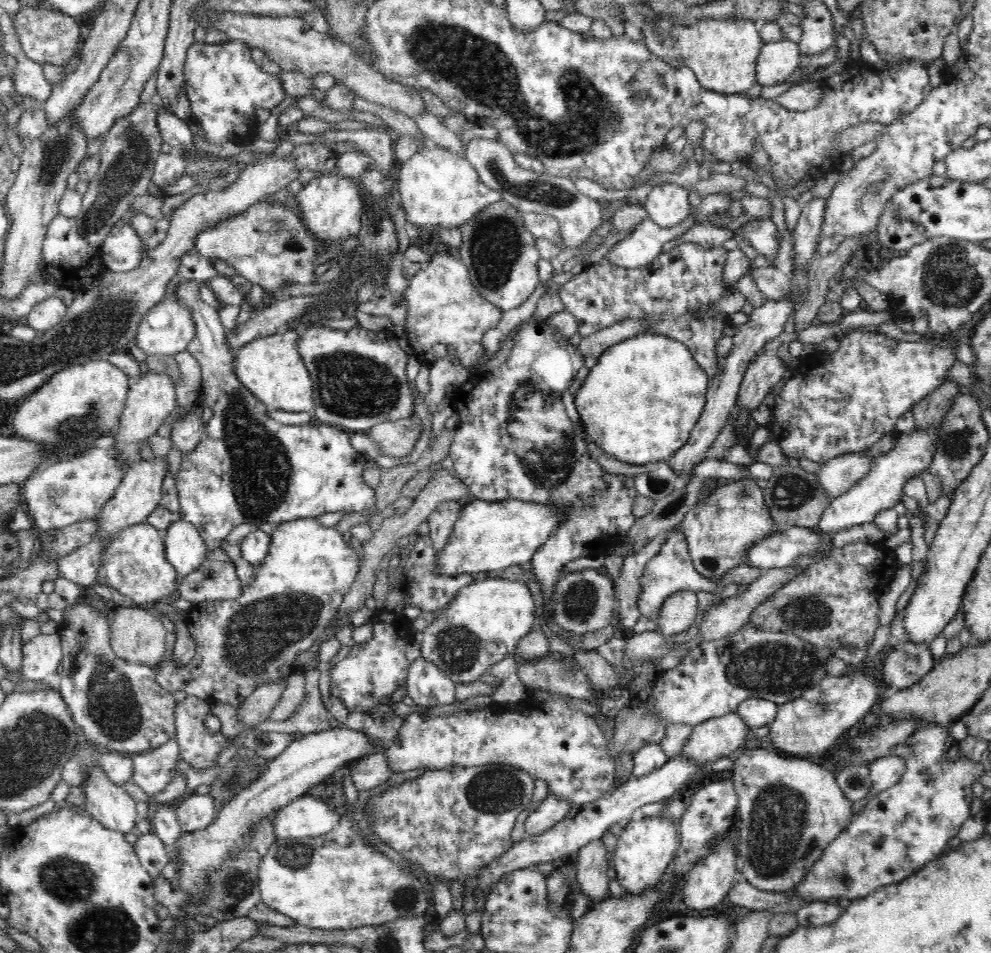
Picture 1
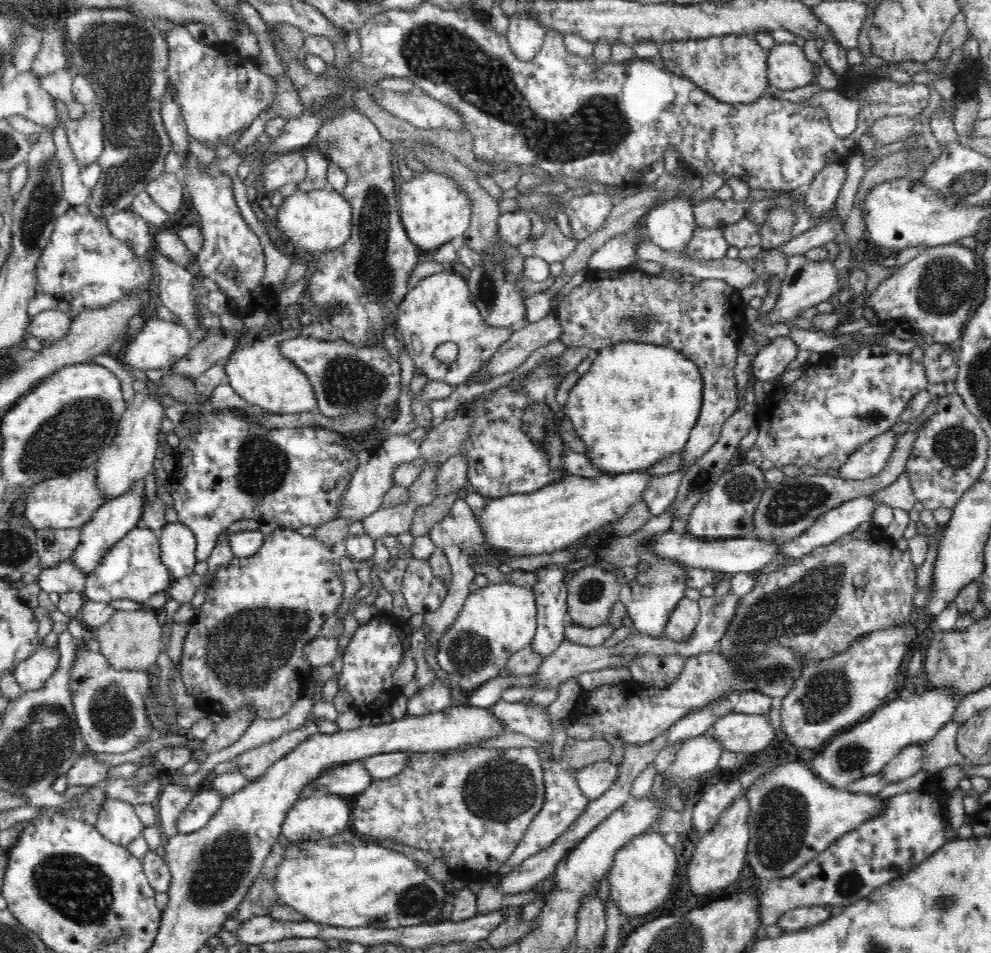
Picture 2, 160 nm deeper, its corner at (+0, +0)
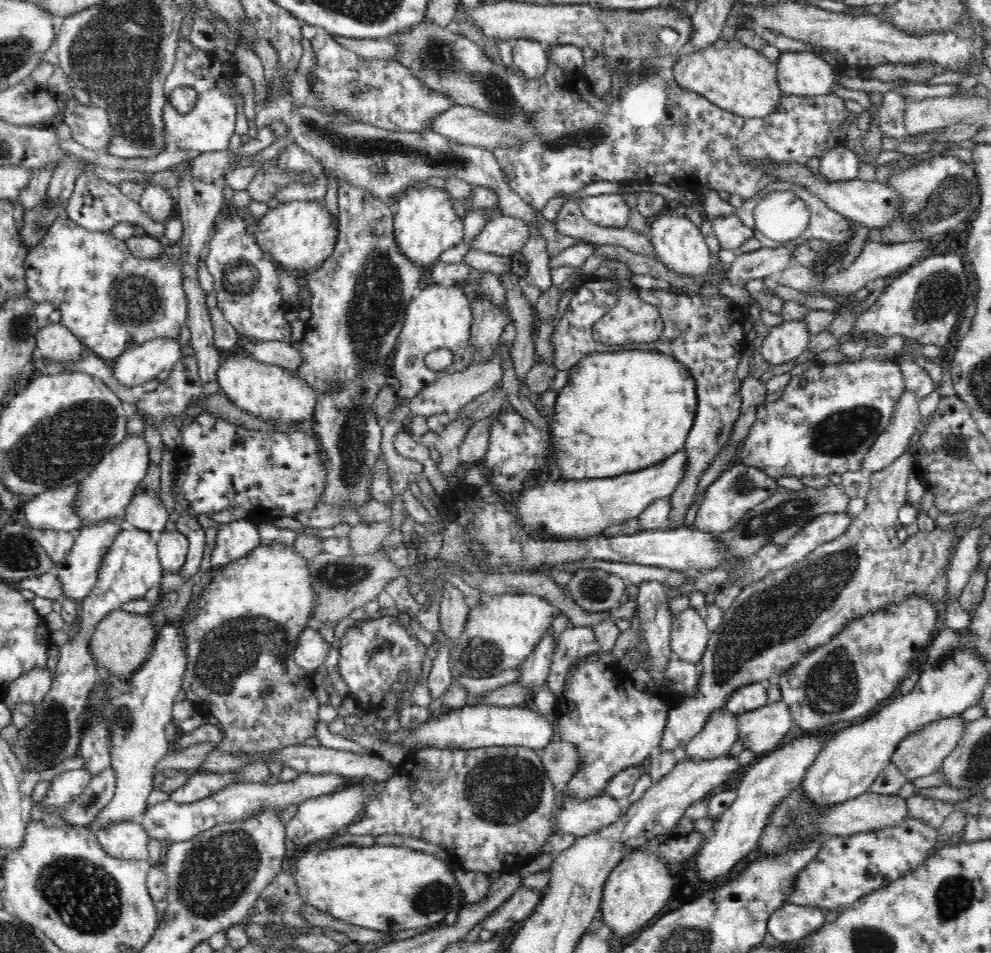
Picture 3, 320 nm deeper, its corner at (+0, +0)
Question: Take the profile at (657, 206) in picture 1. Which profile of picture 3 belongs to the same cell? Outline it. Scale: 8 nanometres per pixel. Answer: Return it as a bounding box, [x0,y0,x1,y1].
[651,212,713,277]

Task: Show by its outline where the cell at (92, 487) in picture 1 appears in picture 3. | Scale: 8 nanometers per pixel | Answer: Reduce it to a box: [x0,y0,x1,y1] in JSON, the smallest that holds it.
[22,485,82,533]

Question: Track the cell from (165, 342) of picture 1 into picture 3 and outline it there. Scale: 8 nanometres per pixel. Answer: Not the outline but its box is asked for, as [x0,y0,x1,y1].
[109,339,187,390]

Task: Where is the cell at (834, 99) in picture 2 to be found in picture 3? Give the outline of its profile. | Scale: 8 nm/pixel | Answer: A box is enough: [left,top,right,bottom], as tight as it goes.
[878,91,906,142]

